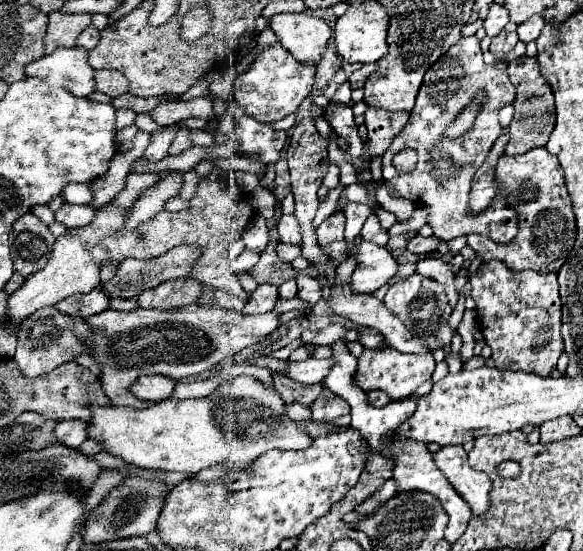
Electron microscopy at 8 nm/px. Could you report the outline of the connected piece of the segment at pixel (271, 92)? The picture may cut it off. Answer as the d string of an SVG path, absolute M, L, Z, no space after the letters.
M271 46L263 50L251 68L237 76L235 82L235 98L245 112L257 122L277 122L289 114L293 114L299 104L311 94L311 82L315 80L315 70L309 66L301 66L285 48Z

